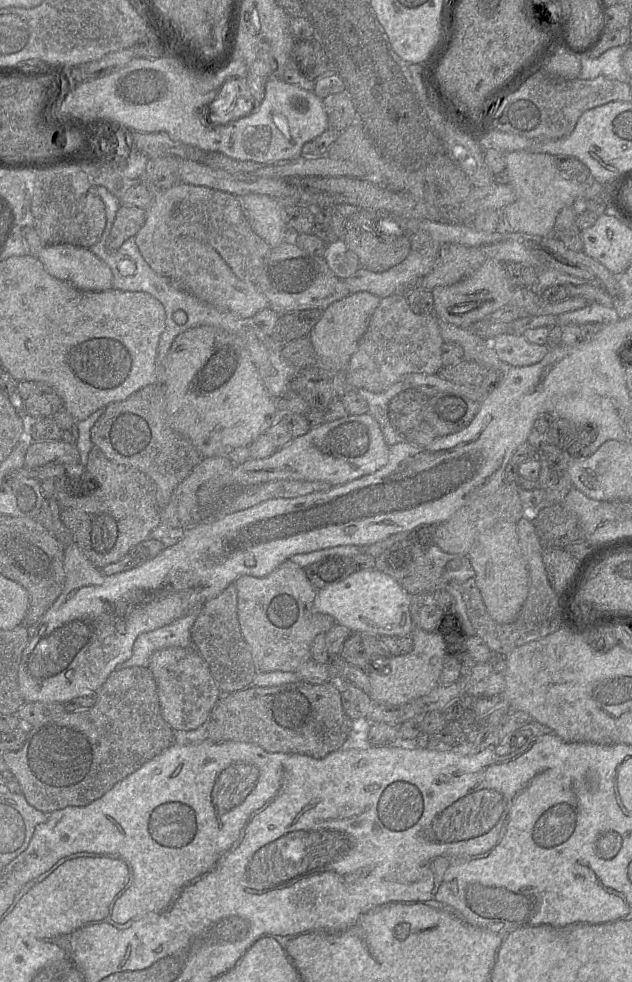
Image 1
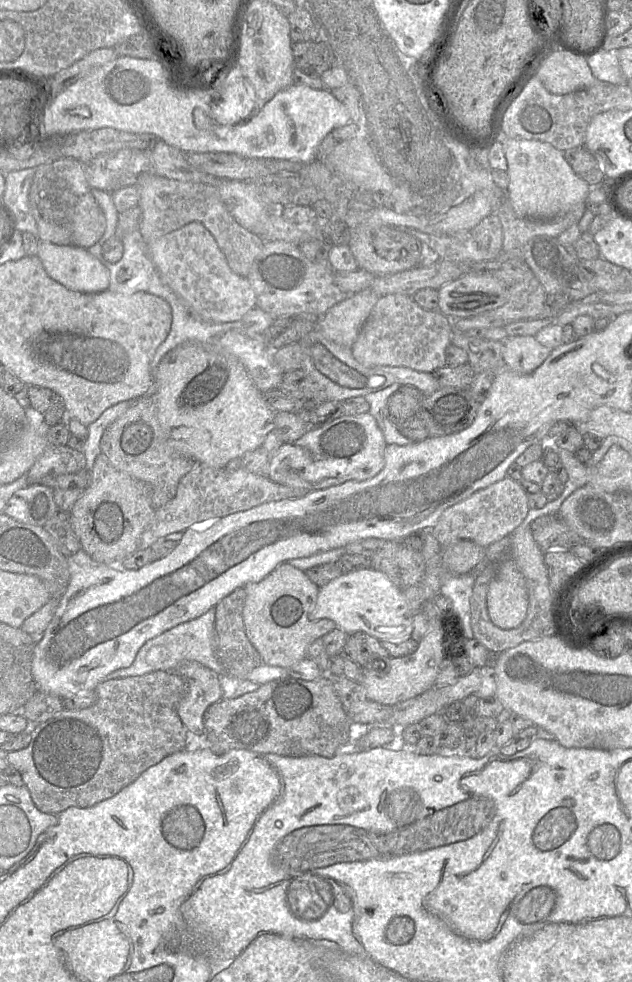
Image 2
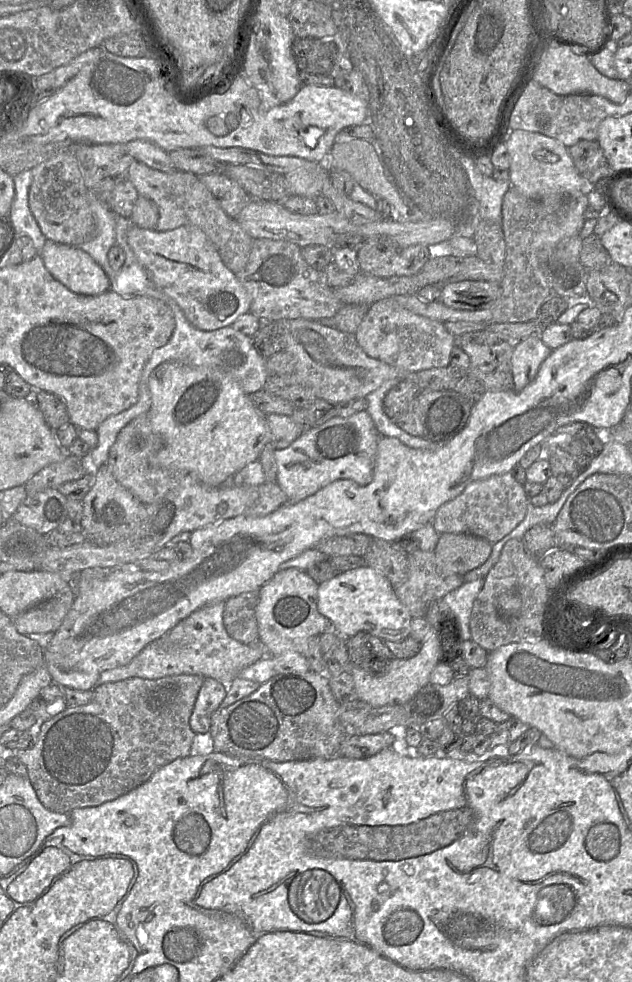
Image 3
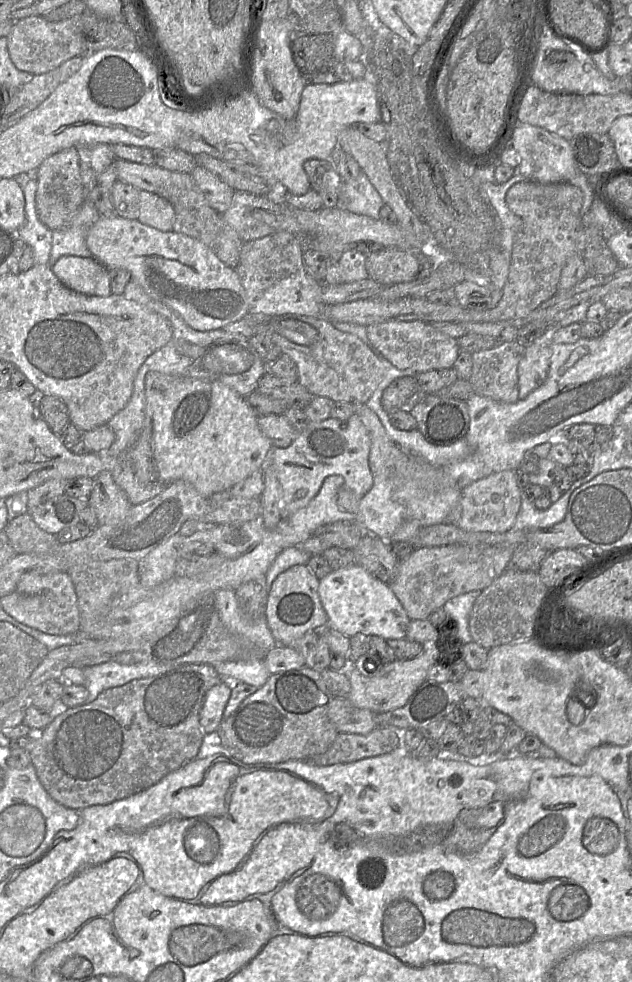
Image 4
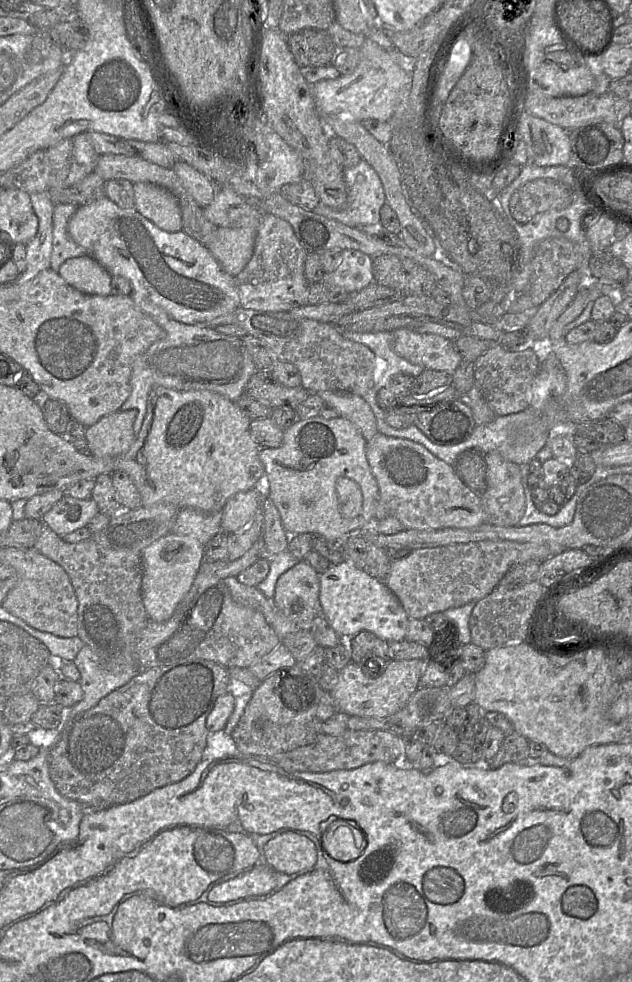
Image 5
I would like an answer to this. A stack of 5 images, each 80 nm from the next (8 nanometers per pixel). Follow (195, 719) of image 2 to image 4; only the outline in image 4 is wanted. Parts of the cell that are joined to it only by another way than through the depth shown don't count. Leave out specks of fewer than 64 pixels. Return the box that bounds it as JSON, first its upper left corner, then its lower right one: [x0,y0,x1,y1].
[199,680,231,733]

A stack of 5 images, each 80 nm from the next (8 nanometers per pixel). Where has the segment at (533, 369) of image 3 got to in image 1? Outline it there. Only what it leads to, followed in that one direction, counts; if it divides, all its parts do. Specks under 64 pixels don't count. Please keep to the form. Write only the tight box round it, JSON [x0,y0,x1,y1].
[485,332,550,367]

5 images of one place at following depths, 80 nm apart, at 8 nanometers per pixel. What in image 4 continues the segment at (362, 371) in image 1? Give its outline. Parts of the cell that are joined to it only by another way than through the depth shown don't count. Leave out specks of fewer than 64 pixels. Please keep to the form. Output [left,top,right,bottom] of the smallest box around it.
[366,321,460,373]

